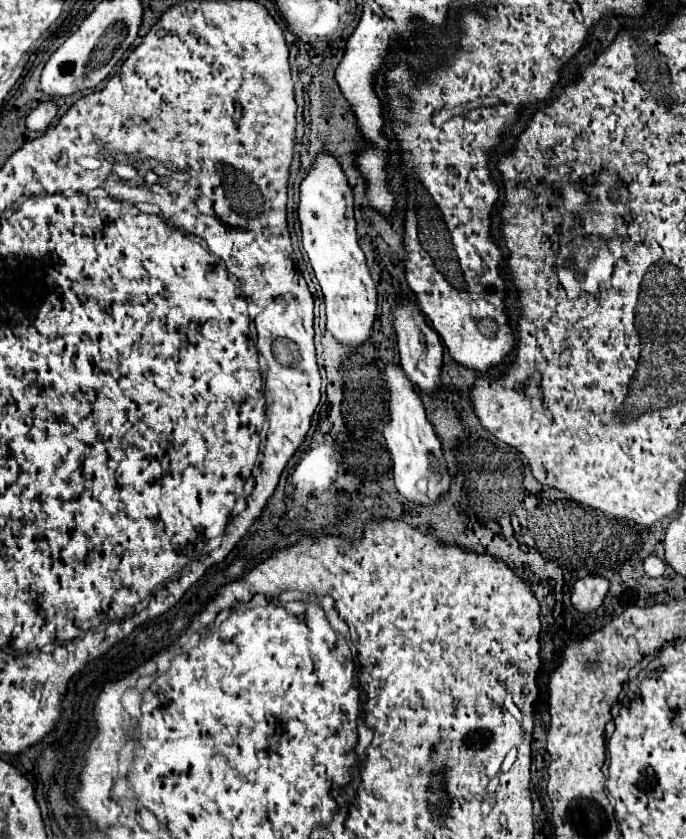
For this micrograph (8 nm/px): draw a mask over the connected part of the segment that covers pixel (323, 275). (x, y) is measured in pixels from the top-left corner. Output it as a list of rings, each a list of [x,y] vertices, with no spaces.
[[[329,153],[317,155],[315,165],[301,181],[299,221],[303,225],[303,247],[323,289],[327,329],[339,343],[357,347],[373,333],[373,323],[377,319],[377,287],[357,243],[351,187],[347,185],[347,177],[341,171],[339,161]]]

